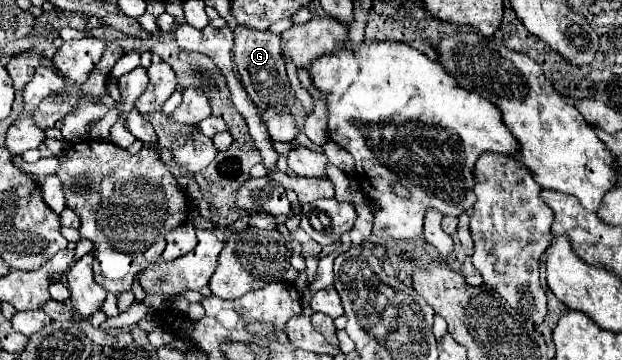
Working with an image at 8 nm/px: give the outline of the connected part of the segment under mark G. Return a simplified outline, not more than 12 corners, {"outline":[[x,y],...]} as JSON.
{"outline":[[235,30],[233,60],[263,110],[295,100],[281,36]]}

